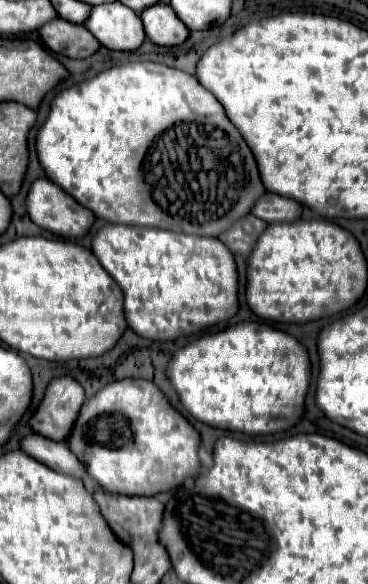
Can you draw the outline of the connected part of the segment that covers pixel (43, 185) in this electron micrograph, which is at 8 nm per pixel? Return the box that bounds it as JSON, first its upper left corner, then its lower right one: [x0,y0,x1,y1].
[25,179,95,237]

